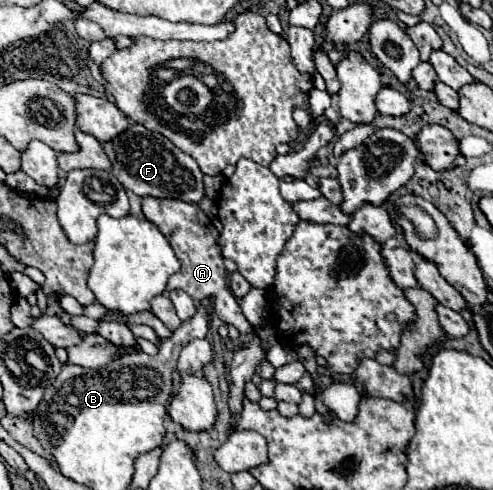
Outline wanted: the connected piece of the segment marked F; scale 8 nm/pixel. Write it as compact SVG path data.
M140 124L130 126L122 136L104 144L104 152L114 164L112 174L120 180L126 190L132 190L138 196L156 196L156 198L176 198L184 202L198 204L204 198L202 172L196 160L166 140L162 134L150 132Z

